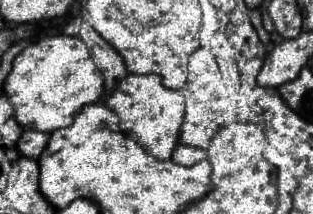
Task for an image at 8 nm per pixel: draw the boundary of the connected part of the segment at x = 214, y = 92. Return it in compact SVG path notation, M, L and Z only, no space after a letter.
M199 48L189 56L189 82L181 88L181 94L185 96L185 122L181 128L181 142L197 148L207 148L219 128L227 124L227 110L231 106L231 98L221 80L217 58L211 50Z

